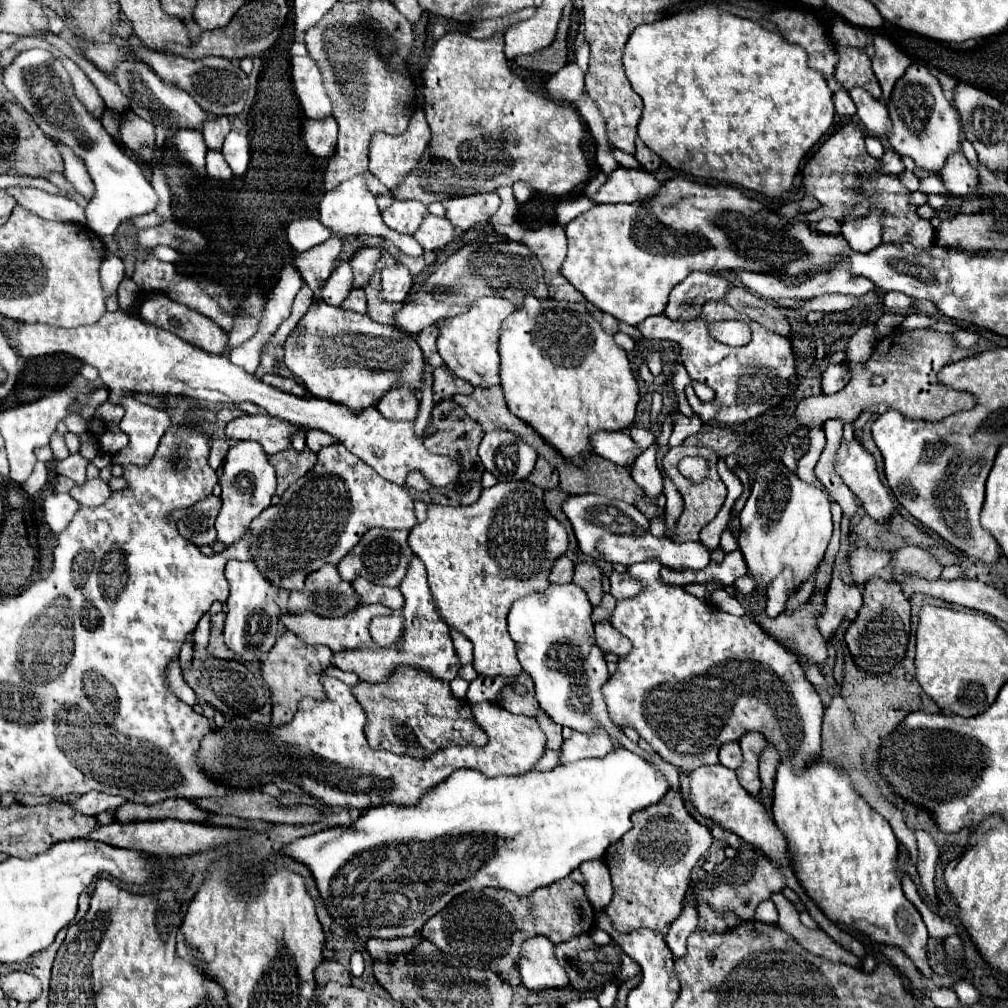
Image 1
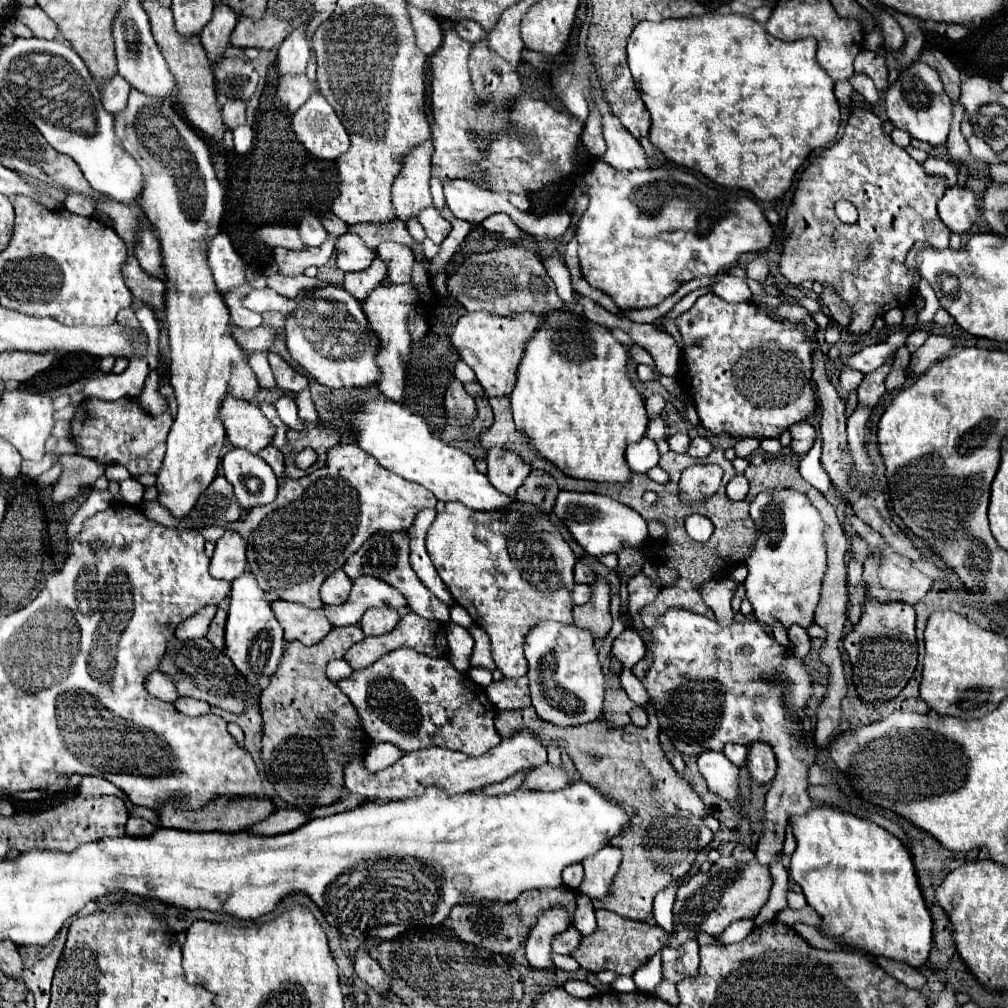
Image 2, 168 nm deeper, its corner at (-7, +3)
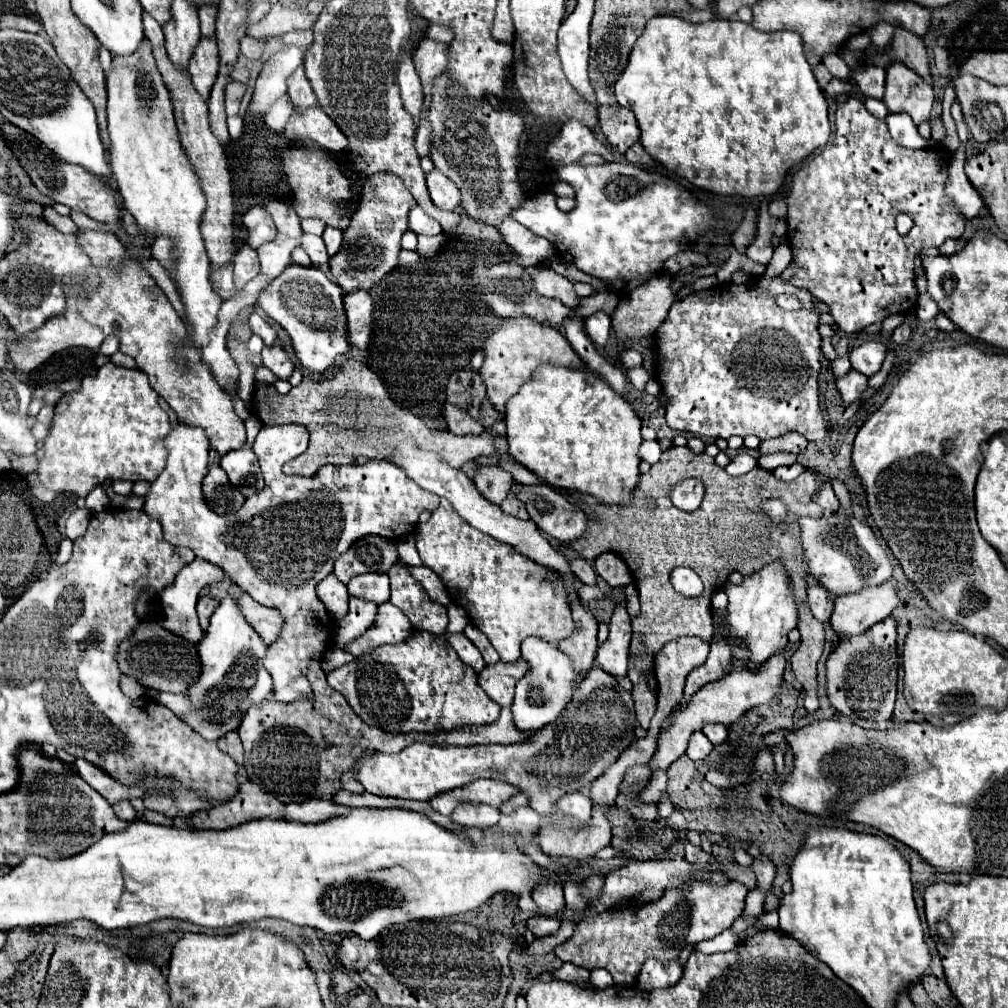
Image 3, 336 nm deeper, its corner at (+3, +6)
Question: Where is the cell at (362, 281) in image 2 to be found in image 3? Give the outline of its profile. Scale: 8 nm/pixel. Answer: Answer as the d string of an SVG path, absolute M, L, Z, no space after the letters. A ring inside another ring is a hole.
M374 175L366 179L360 203L344 231L342 249L330 259L330 271L344 293L370 289L398 265L400 239L408 229L408 211L412 207L416 207L416 201L400 177Z

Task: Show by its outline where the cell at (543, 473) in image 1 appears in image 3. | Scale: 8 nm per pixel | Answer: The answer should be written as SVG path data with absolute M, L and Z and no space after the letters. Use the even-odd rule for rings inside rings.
M508 493L506 501L500 505L500 509L502 509L504 513L508 513L508 515L518 517L518 519L528 519L528 513L526 513L526 509L524 509L524 503L518 501L516 495L512 495L512 493Z

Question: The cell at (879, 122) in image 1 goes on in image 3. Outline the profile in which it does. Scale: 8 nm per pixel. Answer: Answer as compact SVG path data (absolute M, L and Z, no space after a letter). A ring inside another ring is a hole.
M826 53L826 57L822 57L822 63L828 67L828 71L838 77L838 79L848 79L850 75L850 67L836 55L836 53Z

